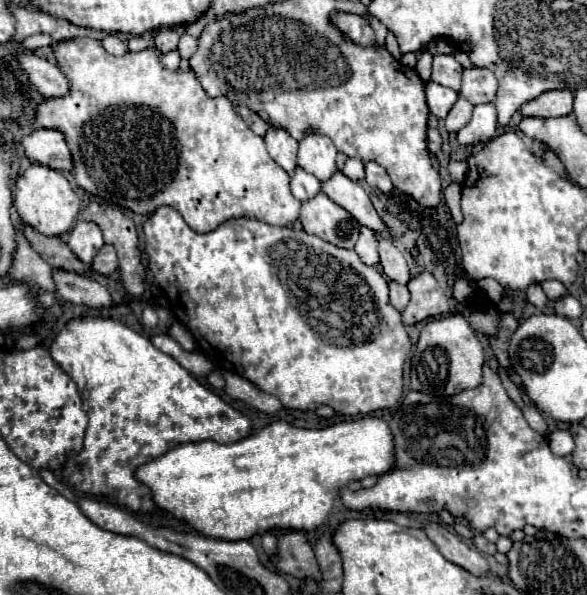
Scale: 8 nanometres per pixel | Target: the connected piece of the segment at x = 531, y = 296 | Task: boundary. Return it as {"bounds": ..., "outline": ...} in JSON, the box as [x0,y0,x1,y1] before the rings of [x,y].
{"bounds":[527,284,547,308],"outline":[[[533,284],[533,286],[527,288],[527,302],[531,302],[537,308],[543,308],[547,304],[547,296],[543,294],[539,284]]]}

